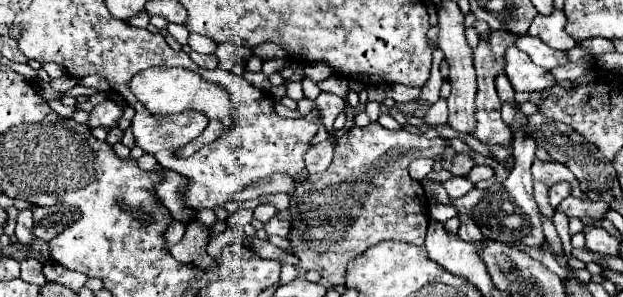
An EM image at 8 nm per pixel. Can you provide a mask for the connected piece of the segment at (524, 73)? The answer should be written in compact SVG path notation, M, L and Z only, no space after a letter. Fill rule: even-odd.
M510 47L506 51L506 75L514 91L542 91L556 83L550 71L530 63L528 55L518 51L518 47Z

